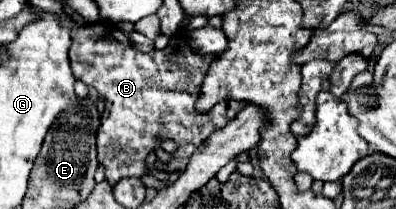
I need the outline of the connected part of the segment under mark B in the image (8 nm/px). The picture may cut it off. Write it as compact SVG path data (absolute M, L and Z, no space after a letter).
M89 23L83 27L75 27L73 33L73 45L69 49L69 57L71 57L71 65L73 65L73 75L75 79L83 81L87 87L97 89L103 97L105 97L105 111L101 115L101 125L99 125L99 133L97 133L97 153L99 153L99 161L105 165L105 179L115 185L121 177L133 177L133 175L143 175L143 167L145 167L145 157L147 153L153 149L153 141L155 137L159 139L171 139L177 143L177 151L171 153L171 161L163 163L163 171L171 173L171 171L181 171L185 169L187 159L191 157L191 153L219 127L225 127L231 119L235 119L235 115L247 105L245 101L221 101L217 103L211 111L207 113L199 113L195 109L195 103L199 99L200 86L203 82L207 70L190 72L185 62L180 60L183 66L181 73L159 73L159 65L161 69L165 67L165 71L169 69L179 69L179 63L163 59L157 61L153 59L153 53L141 53L135 47L131 47L131 41L127 39L127 35L113 27L113 23Z

